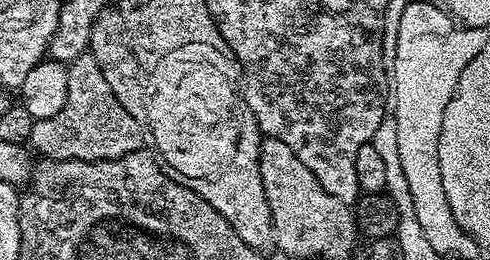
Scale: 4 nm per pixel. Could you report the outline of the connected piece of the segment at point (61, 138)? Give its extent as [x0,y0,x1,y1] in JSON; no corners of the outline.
[29,53,147,161]

